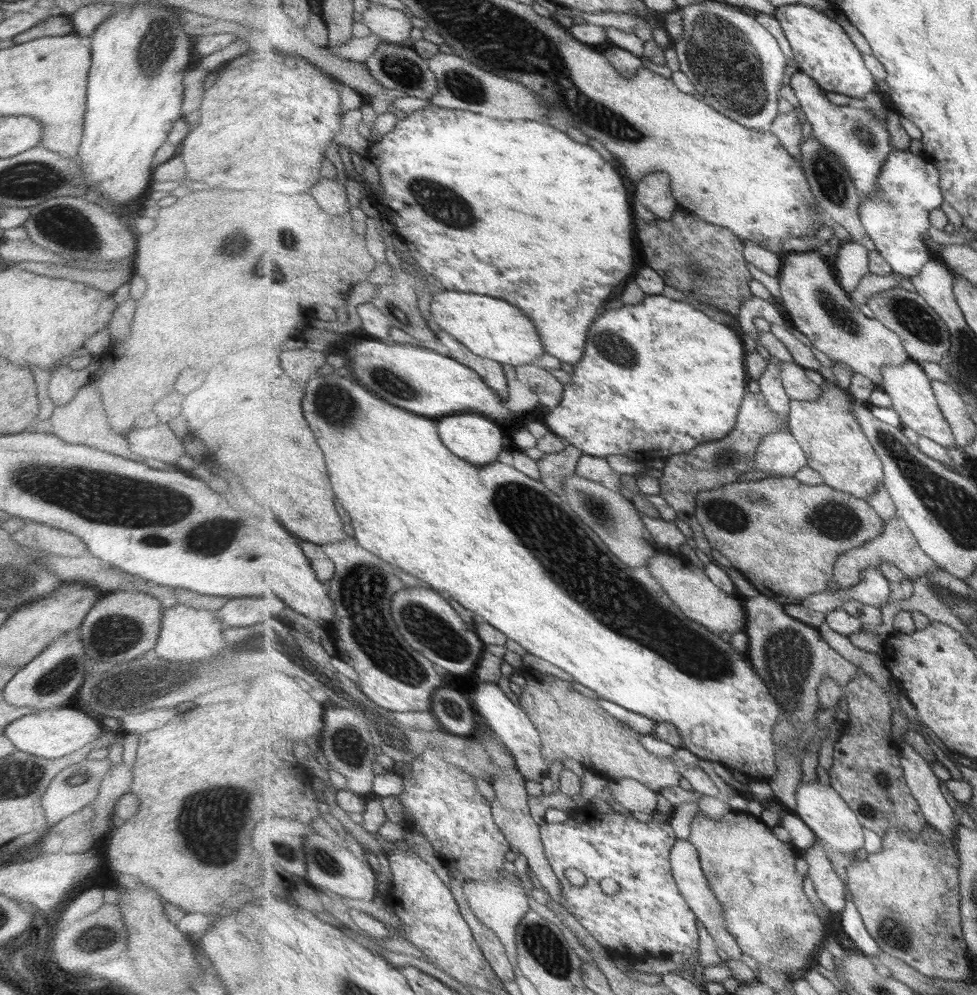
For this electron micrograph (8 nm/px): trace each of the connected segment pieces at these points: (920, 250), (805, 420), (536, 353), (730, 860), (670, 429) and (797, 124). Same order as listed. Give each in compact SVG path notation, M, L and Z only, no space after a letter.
M893 148L883 172L879 174L879 194L866 198L860 206L863 227L897 274L911 278L917 276L933 258L924 238L931 228L929 215L945 201L941 179L939 169L925 156Z
M827 382L822 389L823 396L815 402L790 402L790 431L806 452L808 465L823 475L827 485L868 500L884 482L883 463L850 409L855 398L848 389Z
M443 290L433 296L430 309L433 319L441 329L455 336L459 342L462 342L475 354L500 362L502 365L515 367L533 364L535 359L541 358L547 353L536 324L527 316L526 312L515 308L513 304L509 304L505 300L497 300L491 296L481 296L475 293Z
M699 811L693 817L690 828L688 840L698 848L703 872L714 889L714 896L718 897L722 905L727 917L727 928L738 940L742 951L759 966L768 966L786 976L810 968L811 958L825 946L826 924L817 916L814 904L803 892L804 876L797 868L797 858L801 853L791 842L783 842L761 818L749 812L732 812L724 820L715 820Z
M647 296L647 300L643 304L637 304L637 306L627 304L619 310L605 312L601 318L597 318L591 325L588 333L585 354L582 361L573 366L571 382L569 387L564 390L561 404L551 409L543 421L559 438L567 440L570 445L575 446L585 455L605 459L607 456L620 454L639 463L657 460L657 458L666 461L670 456L688 453L704 443L713 443L715 440L725 439L736 427L741 402L743 402L743 398L748 392L749 374L745 370L744 342L741 342L741 338L729 326L711 320L705 312L701 312L691 304L687 304L687 301L679 302L679 300L671 300L667 296Z
M792 109L786 113L779 113L778 118L770 126L770 131L775 133L785 148L791 153L795 160L801 162L800 144L804 141L803 126L801 119L797 116L797 110Z

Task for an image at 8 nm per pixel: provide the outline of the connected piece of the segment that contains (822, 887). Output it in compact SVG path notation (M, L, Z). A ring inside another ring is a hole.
M814 845L802 855L809 863L808 875L814 882L818 897L831 912L842 913L846 907L848 892L846 877L837 875L837 872L833 870L829 854L825 854L820 845Z

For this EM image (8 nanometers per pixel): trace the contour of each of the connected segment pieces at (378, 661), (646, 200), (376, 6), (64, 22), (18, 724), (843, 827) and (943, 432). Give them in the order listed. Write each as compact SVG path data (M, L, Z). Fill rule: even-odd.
M353 537L322 544L321 548L336 566L335 576L326 584L336 604L338 616L333 624L333 632L330 633L336 655L357 670L361 678L358 686L381 708L391 712L430 711L433 694L435 689L443 686L443 678L441 674L437 674L435 664L405 642L397 628L392 615L392 600L401 588L405 588L405 584L396 573L396 567L363 548ZM373 670L381 670L383 674L391 676L389 680L393 680L393 684L397 680L399 690L373 690Z
M655 172L639 181L634 198L663 220L671 220L679 207L672 192L671 178L665 172Z
M370 3L363 16L362 23L371 32L382 36L389 42L399 43L411 38L413 24L403 11L379 3Z
M58 12L46 13L35 26L17 34L12 41L15 45L35 40L42 36L65 36L75 34L69 15Z
M69 706L39 710L35 714L27 714L9 722L1 734L8 738L17 751L36 757L54 759L79 750L82 746L95 740L105 728L93 720L83 710L75 710Z
M818 781L801 783L797 795L798 807L793 812L813 829L818 838L826 841L833 848L833 852L853 861L853 854L859 848L864 848L866 835L864 826L847 801L831 785L825 786Z
M910 360L899 366L883 367L884 391L891 395L893 408L900 414L902 424L918 433L919 437L926 437L946 449L958 448L954 429L949 424L942 408L938 403L938 397L934 393L931 379L927 378L925 370L919 362Z

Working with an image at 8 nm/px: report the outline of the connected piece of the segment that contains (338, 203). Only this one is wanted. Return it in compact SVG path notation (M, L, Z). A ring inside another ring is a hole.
M322 179L309 193L328 214L338 217L349 214L352 204L349 202L347 188L341 182Z

